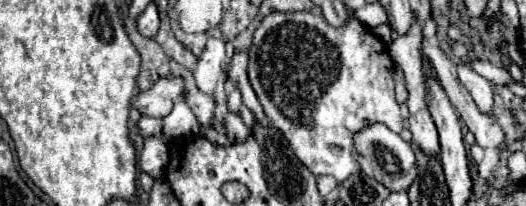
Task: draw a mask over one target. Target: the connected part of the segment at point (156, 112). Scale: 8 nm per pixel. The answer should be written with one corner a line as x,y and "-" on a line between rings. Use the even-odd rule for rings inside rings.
163,78
155,82
149,90
139,92
133,100
131,106
137,108
143,116
153,116
153,118
165,118
177,96
183,94
183,80
181,78

